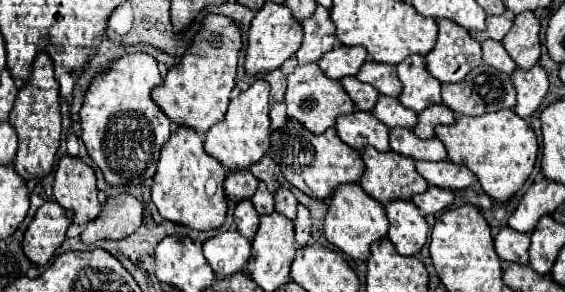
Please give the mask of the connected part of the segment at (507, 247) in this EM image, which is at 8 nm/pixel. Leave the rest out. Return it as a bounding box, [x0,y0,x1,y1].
[494,226,530,264]

